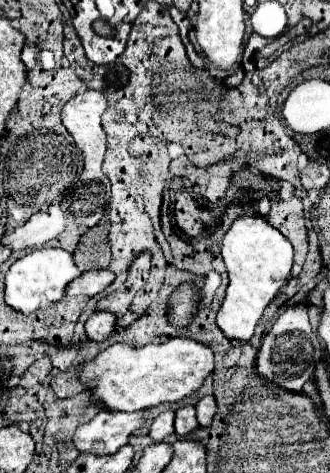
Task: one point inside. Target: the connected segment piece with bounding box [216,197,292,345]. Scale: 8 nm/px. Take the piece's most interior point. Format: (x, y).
(258, 258)

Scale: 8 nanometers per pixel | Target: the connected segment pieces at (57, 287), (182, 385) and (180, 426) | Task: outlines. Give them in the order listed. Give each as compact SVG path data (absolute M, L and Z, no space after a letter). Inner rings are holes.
M56 247L32 249L26 255L18 257L6 273L6 303L24 315L30 315L46 303L60 301L64 297L66 285L78 275L80 271L68 251Z
M168 339L166 343L150 343L150 345L144 345L138 349L124 345L124 343L110 345L100 355L96 355L96 359L92 359L84 367L80 367L78 377L80 377L80 381L84 381L86 385L92 387L94 399L104 403L108 409L140 411L140 409L154 407L158 403L174 403L174 401L184 399L186 395L194 393L202 385L202 381L206 379L206 375L212 369L214 369L214 355L212 355L210 347L206 347L198 341L192 341L192 339Z
M186 405L186 407L180 407L174 415L174 431L178 435L188 435L192 429L198 427L198 421L196 421L196 413L194 413L194 407L192 405Z

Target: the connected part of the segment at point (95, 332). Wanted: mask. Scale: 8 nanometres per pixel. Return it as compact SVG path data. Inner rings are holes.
M100 311L100 313L92 313L92 317L86 321L86 337L90 341L102 343L104 339L110 337L110 333L116 327L116 317L108 311Z

